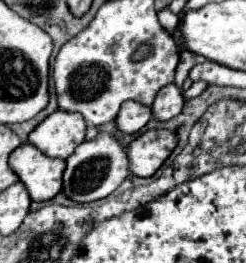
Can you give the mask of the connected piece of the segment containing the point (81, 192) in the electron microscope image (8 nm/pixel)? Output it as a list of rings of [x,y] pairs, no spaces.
[[[100,132],[96,138],[82,142],[66,158],[62,192],[74,202],[94,202],[110,196],[128,176],[130,176],[130,170],[128,170],[126,148],[120,144],[120,140],[114,134]]]

